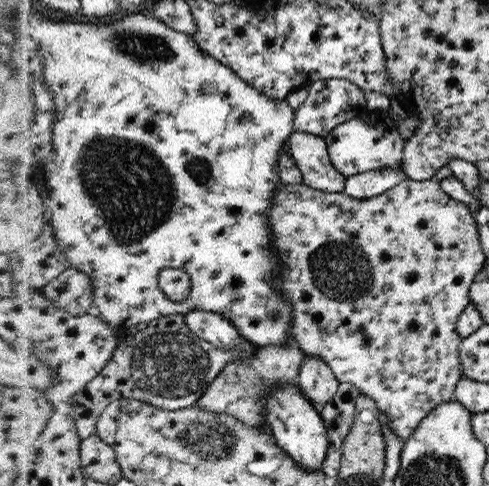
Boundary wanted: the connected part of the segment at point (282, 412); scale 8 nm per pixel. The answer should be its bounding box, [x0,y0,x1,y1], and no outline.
[267,384,328,470]

